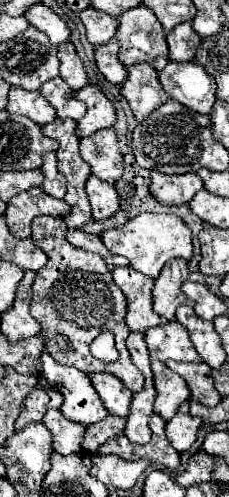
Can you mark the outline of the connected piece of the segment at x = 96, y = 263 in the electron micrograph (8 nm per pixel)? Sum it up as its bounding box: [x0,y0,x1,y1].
[31,215,143,393]

